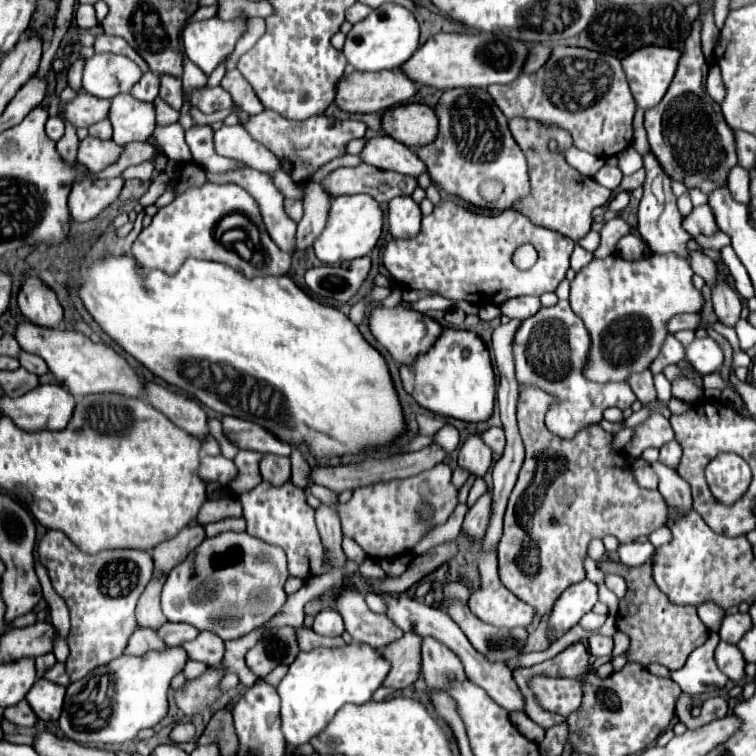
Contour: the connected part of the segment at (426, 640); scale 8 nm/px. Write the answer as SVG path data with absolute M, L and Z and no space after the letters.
M432 636L422 638L422 674L430 688L446 684L446 674L466 676L458 656Z

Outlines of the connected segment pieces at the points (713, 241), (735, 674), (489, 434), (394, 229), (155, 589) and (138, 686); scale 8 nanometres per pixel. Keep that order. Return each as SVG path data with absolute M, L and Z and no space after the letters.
M718 232L718 236L712 236L712 238L704 238L704 236L698 236L698 240L696 240L700 246L704 246L704 248L714 248L714 250L722 250L724 246L728 246L730 244L730 240L726 240L726 236L724 236L724 232Z
M720 642L716 646L716 664L722 672L726 672L726 676L730 680L740 680L744 676L744 658L742 658L742 652L738 650L738 646L734 644L728 644L728 642Z
M488 428L486 432L480 434L480 438L484 440L484 444L494 452L494 454L502 454L502 448L506 444L506 438L504 438L504 432L502 428Z
M398 196L388 204L388 228L394 238L414 238L420 228L420 206L410 196Z
M152 578L136 606L138 628L154 628L156 630L166 622L166 618L160 612L160 592L162 592L162 586L158 584L158 580Z
M184 648L146 652L142 656L120 656L110 664L92 670L66 690L60 714L60 730L78 744L124 744L144 728L154 728L168 712L168 688L174 674L184 668Z

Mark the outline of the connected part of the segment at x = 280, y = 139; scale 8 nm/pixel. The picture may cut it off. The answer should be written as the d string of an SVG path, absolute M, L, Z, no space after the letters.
M264 110L262 114L250 118L250 122L244 124L244 128L252 134L254 140L262 142L268 150L272 150L278 156L282 170L288 172L292 180L298 180L298 182L308 182L310 176L316 172L316 168L324 166L336 156L346 154L344 146L348 140L364 138L366 134L364 122L336 120L328 116L312 116L310 120L300 122L300 120L288 120L274 110Z

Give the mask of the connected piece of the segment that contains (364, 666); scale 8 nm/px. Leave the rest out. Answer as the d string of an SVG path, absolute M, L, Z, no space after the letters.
M346 644L344 648L320 648L312 652L300 652L298 658L290 664L288 674L278 684L278 696L282 700L280 720L282 734L288 744L302 746L316 738L330 724L338 708L344 704L368 702L380 682L390 672L386 660L382 660L376 648L368 644Z

